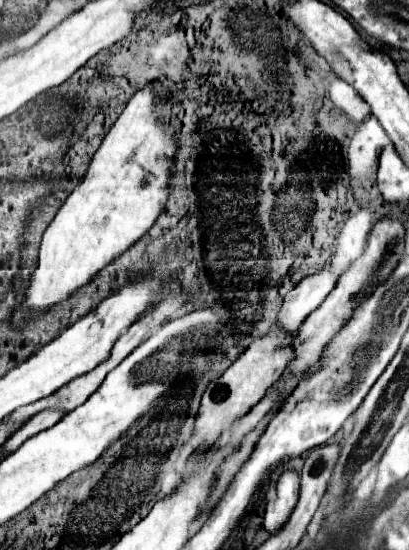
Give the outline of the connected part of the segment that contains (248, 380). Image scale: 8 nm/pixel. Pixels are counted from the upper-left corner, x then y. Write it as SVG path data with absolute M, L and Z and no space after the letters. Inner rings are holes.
M271 330L267 336L255 340L225 370L225 374L221 378L209 382L209 386L201 398L201 406L197 410L195 426L193 426L193 434L191 434L195 450L207 452L227 426L231 426L235 420L239 420L243 414L247 414L267 394L267 390L285 372L291 358L295 358L295 354L291 350L291 340L293 340L293 336L279 332L279 330Z

